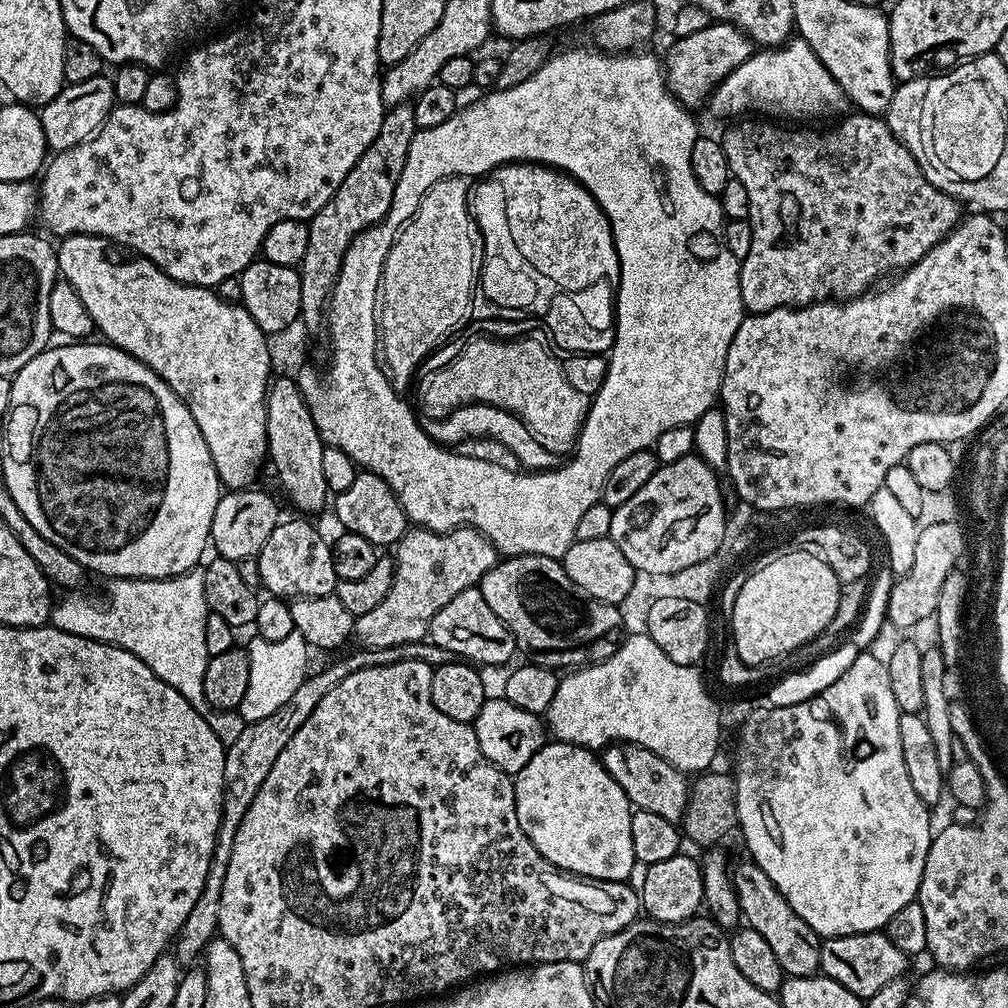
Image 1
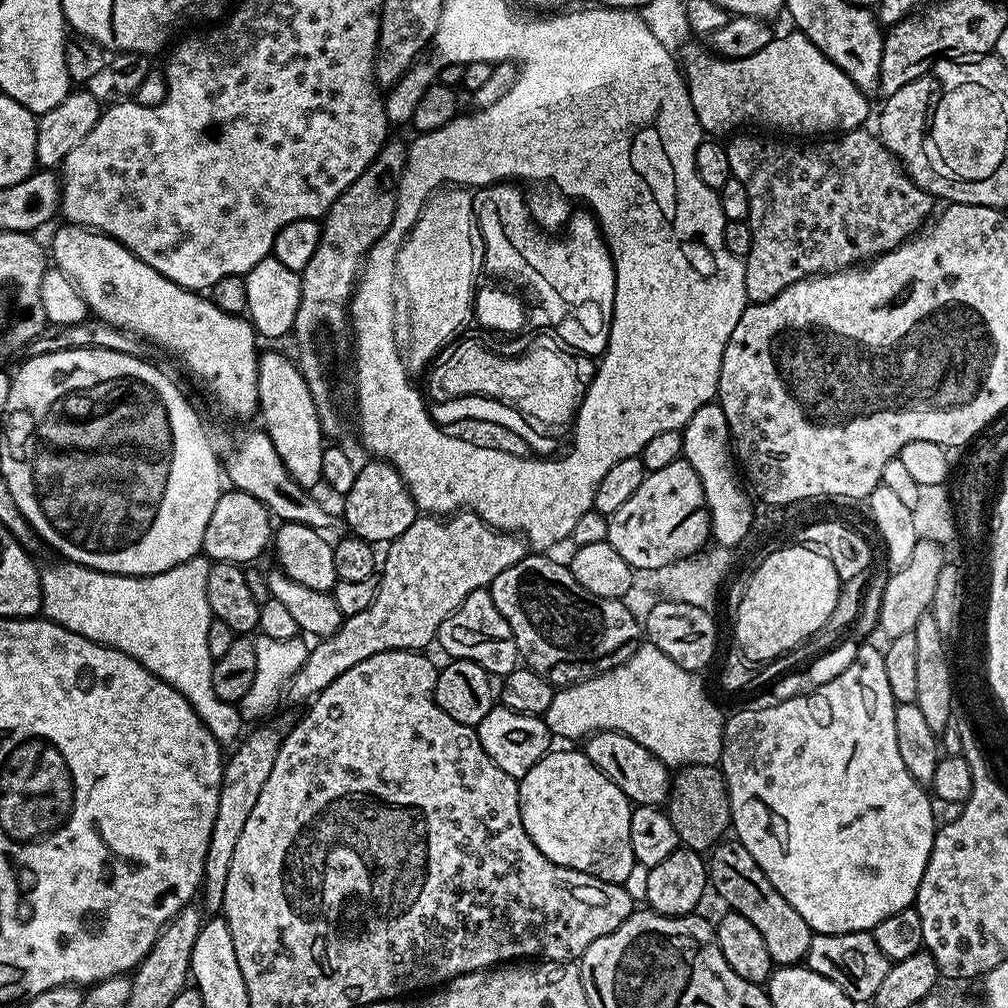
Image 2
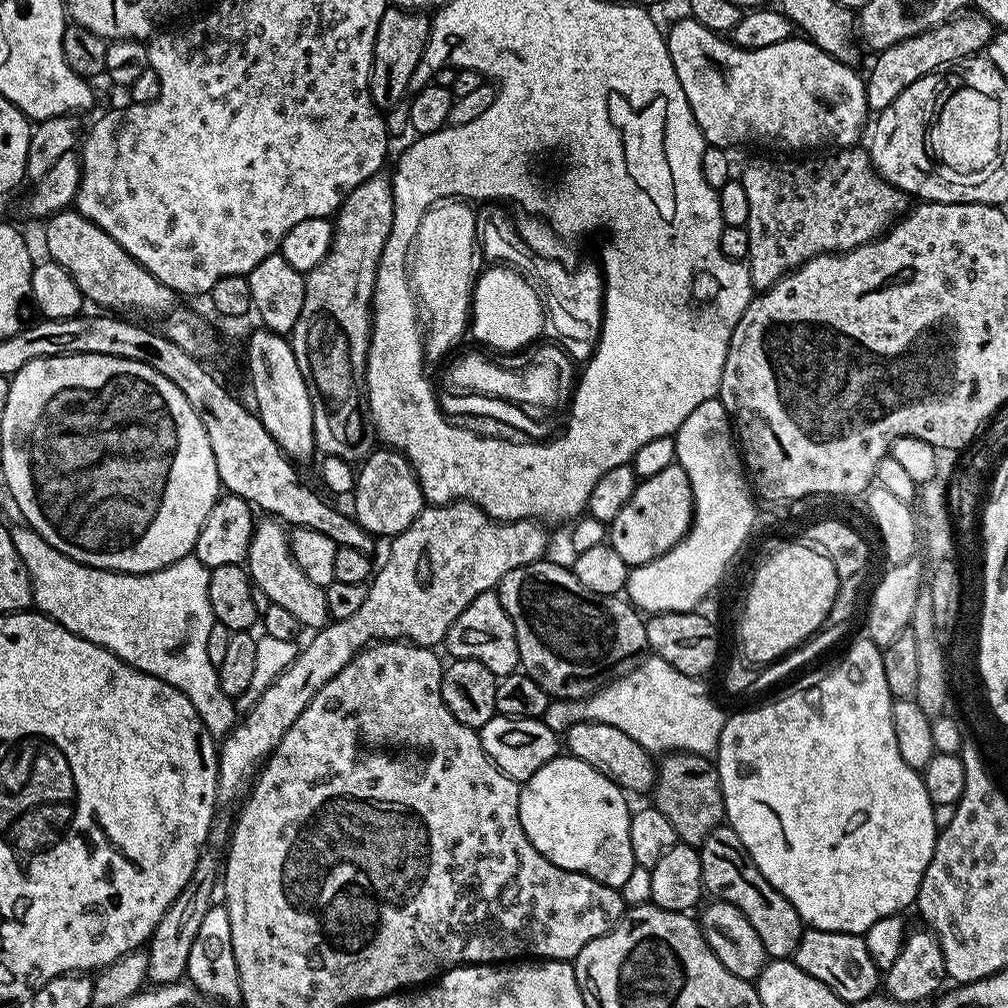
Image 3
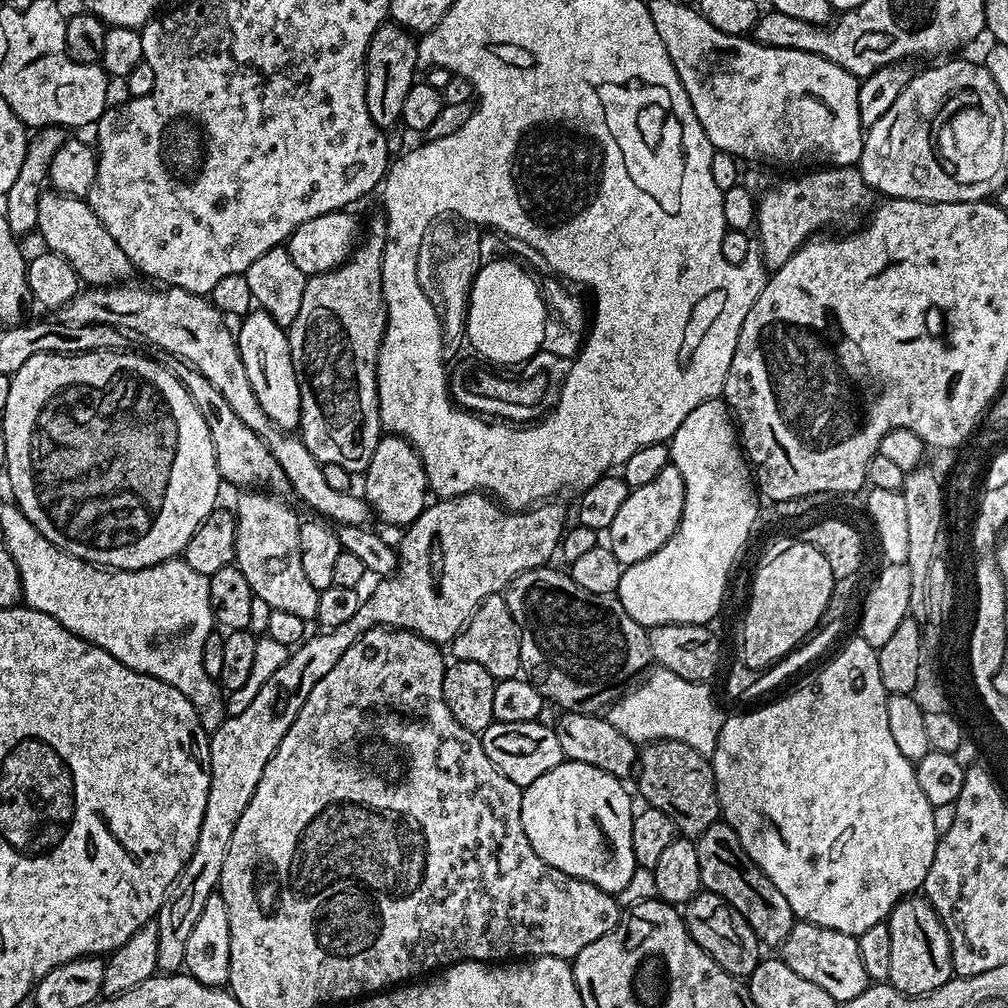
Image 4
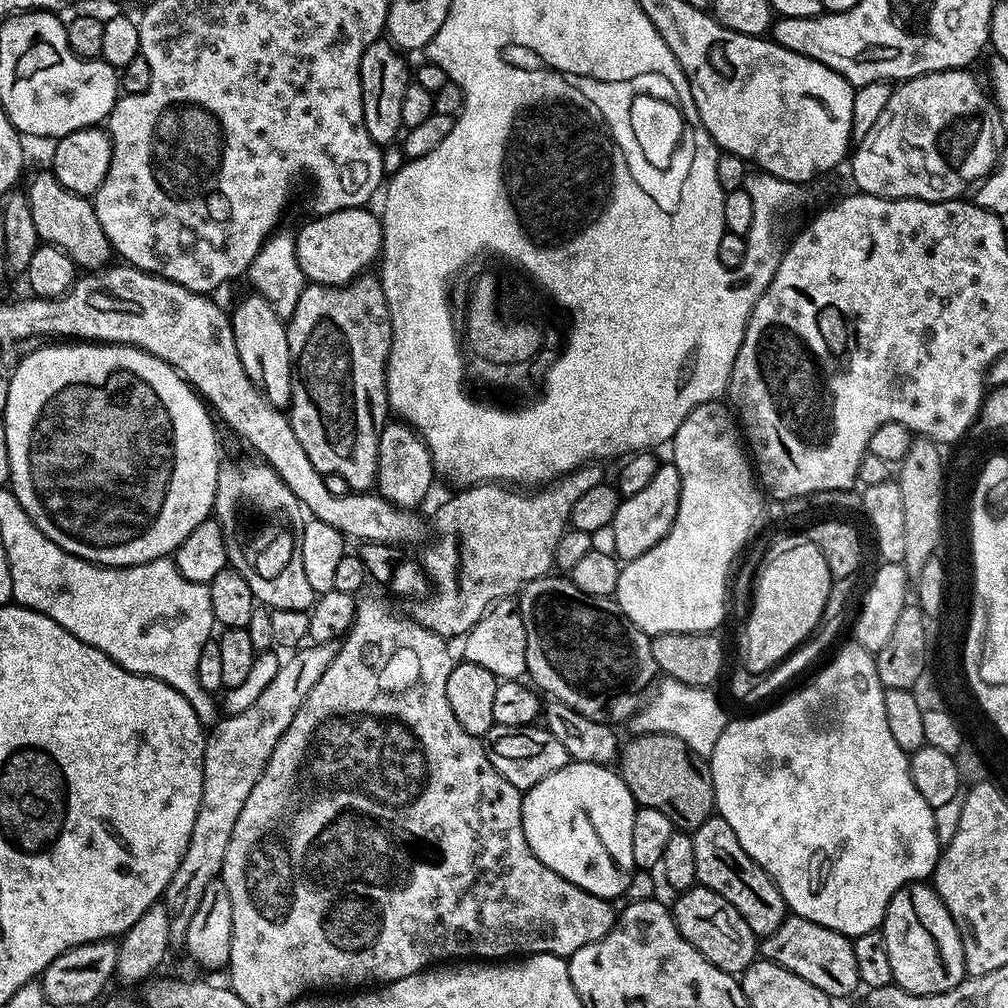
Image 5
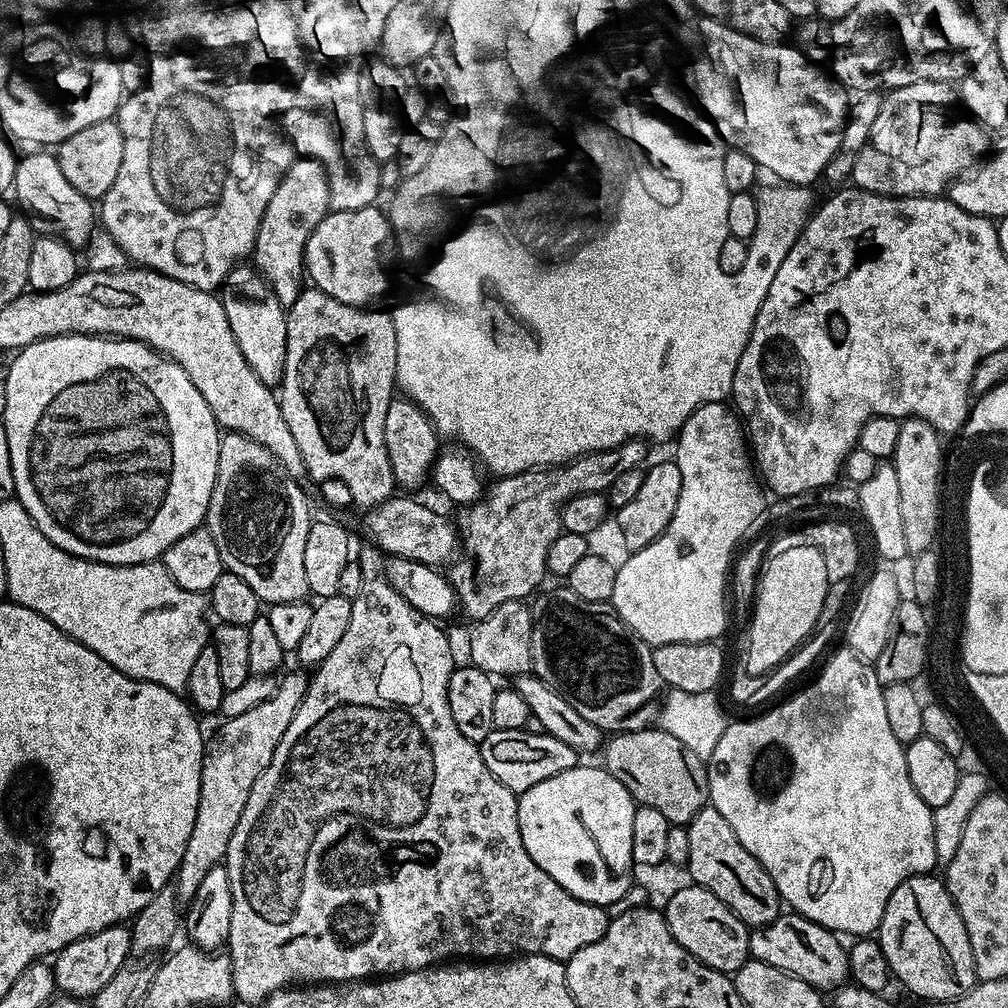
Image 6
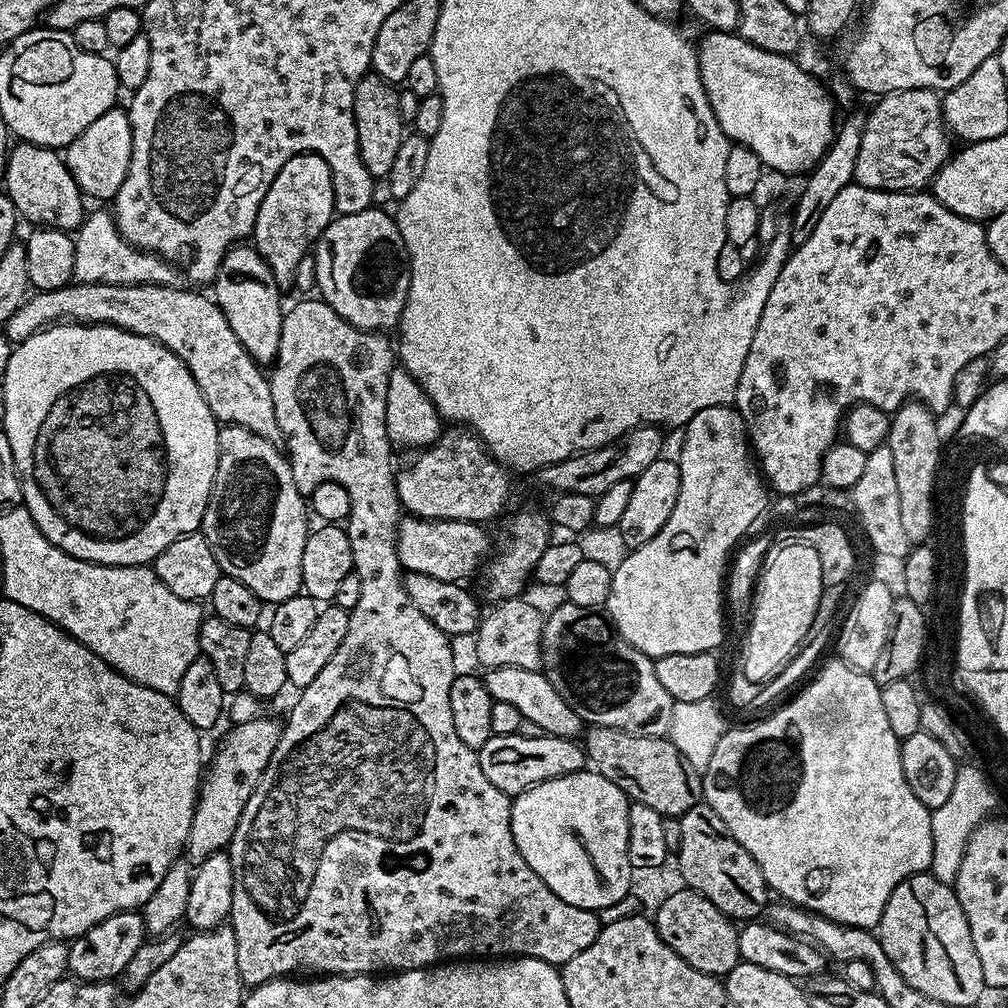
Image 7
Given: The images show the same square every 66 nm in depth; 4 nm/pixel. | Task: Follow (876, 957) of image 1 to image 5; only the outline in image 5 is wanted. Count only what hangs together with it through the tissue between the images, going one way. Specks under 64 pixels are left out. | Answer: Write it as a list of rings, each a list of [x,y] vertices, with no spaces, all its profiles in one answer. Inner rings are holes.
[[[785,916],[782,926],[778,926],[774,934],[759,941],[758,952],[763,959],[781,964],[786,970],[798,974],[798,978],[806,978],[810,986],[818,986],[818,990],[833,998],[848,996],[855,988],[861,987],[858,962],[854,962],[852,940],[840,932],[818,926],[801,916]]]

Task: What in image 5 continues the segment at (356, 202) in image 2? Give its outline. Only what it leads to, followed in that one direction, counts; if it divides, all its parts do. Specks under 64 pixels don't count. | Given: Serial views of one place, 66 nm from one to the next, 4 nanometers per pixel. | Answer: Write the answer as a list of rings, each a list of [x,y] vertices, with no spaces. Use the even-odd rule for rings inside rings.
[[[365,274],[356,277],[351,284],[343,286],[309,283],[302,290],[302,298],[298,298],[298,307],[294,309],[292,317],[287,320],[286,327],[288,341],[290,342],[290,358],[292,359],[292,402],[287,409],[286,415],[288,421],[292,424],[298,442],[302,442],[302,450],[306,450],[306,458],[310,458],[310,462],[314,462],[314,470],[318,470],[323,476],[338,474],[338,478],[346,478],[351,491],[369,491],[376,482],[378,438],[390,416],[388,391],[386,390],[386,366],[388,365],[388,355],[392,345],[392,315],[379,279],[375,275]]]

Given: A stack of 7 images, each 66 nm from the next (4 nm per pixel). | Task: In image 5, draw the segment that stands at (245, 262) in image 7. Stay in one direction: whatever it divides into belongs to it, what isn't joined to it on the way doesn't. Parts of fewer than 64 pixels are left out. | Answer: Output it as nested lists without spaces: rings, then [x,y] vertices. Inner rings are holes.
[[[248,294],[245,300],[240,300],[236,304],[236,309],[231,309],[230,319],[232,329],[234,330],[234,346],[238,346],[238,358],[242,358],[242,367],[246,369],[246,374],[250,374],[250,382],[254,382],[254,386],[269,400],[273,406],[281,410],[287,409],[292,402],[292,359],[290,358],[290,342],[288,341],[288,330],[285,321],[278,318],[278,314],[274,314],[274,310],[270,307],[270,302],[266,302],[266,298],[255,294]]]

